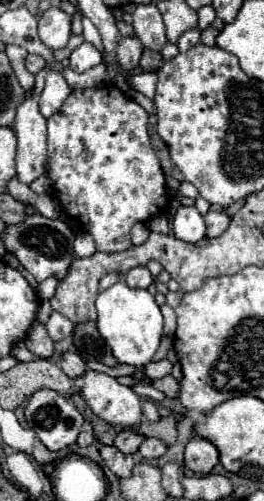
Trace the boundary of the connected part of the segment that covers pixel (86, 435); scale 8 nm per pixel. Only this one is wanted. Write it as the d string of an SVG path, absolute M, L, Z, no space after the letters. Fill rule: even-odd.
M83 423L83 429L81 429L81 433L79 433L79 439L77 439L77 445L79 447L89 447L91 443L93 443L93 429L91 429L91 423Z

